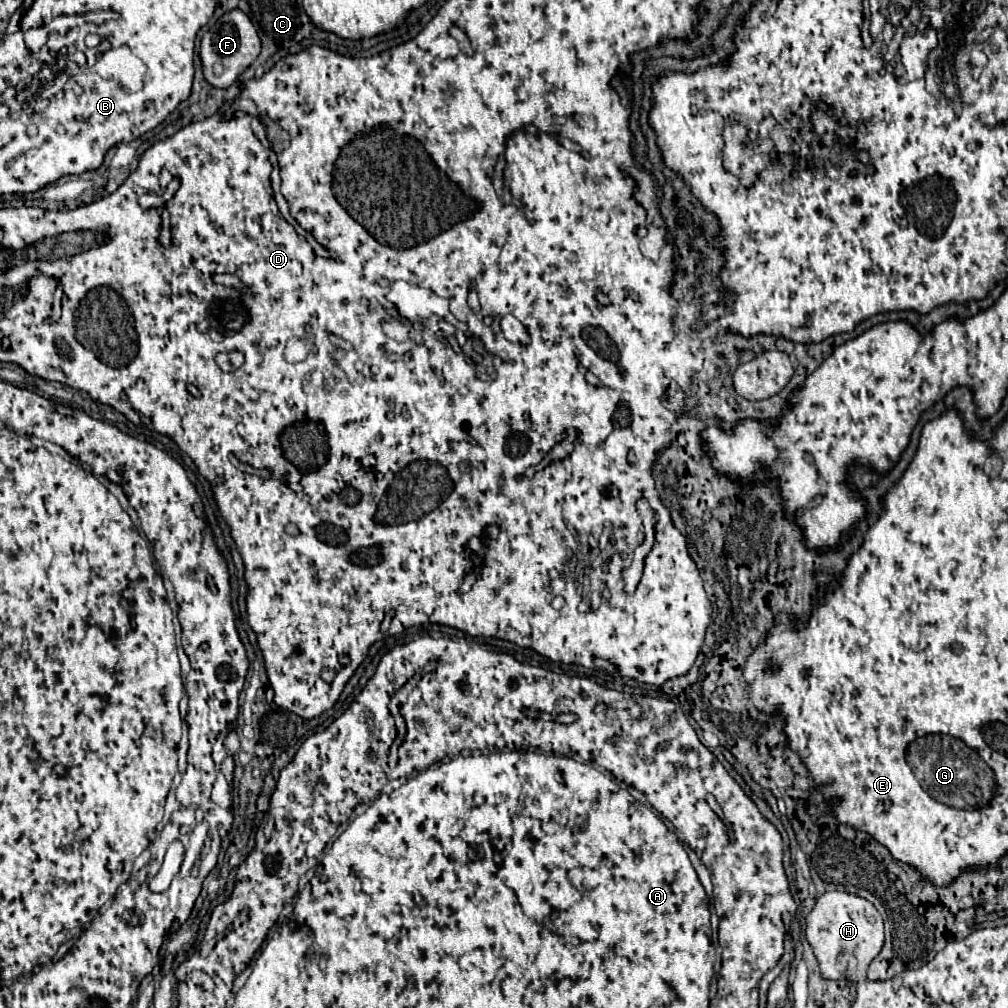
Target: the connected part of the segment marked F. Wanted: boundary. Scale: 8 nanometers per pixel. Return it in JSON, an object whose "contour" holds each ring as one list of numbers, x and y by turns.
{"contour":[[239,8,223,14,215,22,215,26,209,28,201,38,199,56,203,62,205,80,215,88,231,86,237,80,237,76,251,66,251,62,259,56,259,52,261,52,261,40,259,40,259,34,257,34,253,22,249,20,249,16]]}

